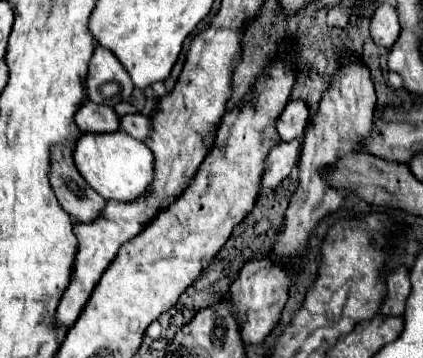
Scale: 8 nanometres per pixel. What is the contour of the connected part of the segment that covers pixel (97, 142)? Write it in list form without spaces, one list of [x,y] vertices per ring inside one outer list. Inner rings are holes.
[[[117,130],[113,134],[83,134],[77,140],[73,160],[81,176],[87,178],[89,186],[93,186],[93,190],[99,192],[105,200],[133,202],[147,192],[155,176],[155,160],[149,146],[141,140],[135,140],[123,130]]]

